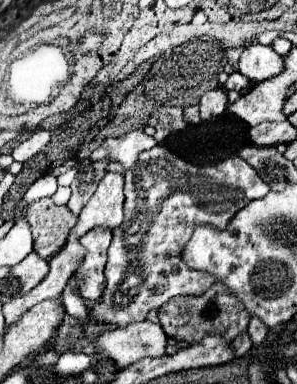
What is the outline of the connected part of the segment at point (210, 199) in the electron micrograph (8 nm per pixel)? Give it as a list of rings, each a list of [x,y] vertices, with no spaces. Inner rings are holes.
[[[161,145],[139,153],[137,163],[125,171],[125,221],[113,229],[109,261],[105,267],[103,295],[97,301],[87,301],[81,297],[81,301],[89,309],[91,319],[95,323],[113,323],[117,327],[125,327],[129,323],[143,321],[151,309],[159,309],[171,297],[205,293],[215,283],[215,275],[207,271],[189,269],[185,261],[181,261],[181,251],[191,239],[193,229],[197,225],[225,229],[237,211],[241,211],[249,201],[261,199],[267,193],[269,185],[239,155],[223,159],[215,165],[201,167],[183,161],[181,157],[177,157]]]

